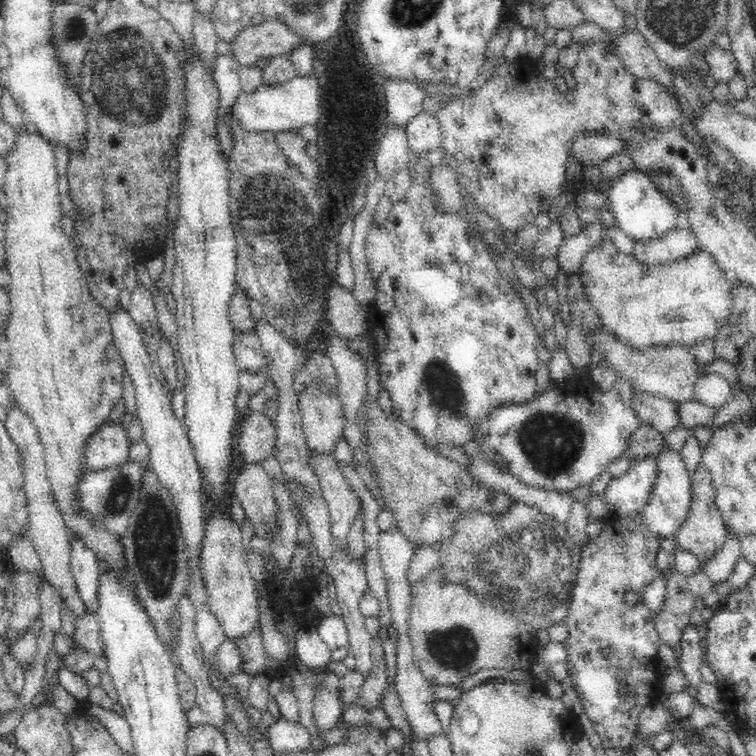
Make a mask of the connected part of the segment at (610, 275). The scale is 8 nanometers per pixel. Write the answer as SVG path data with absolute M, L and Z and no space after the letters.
M605 239L583 256L581 266L582 281L605 330L636 350L670 345L690 348L702 340L714 340L734 316L735 286L726 282L726 272L714 256L699 248L687 258L655 266L638 261L634 254L621 254Z

